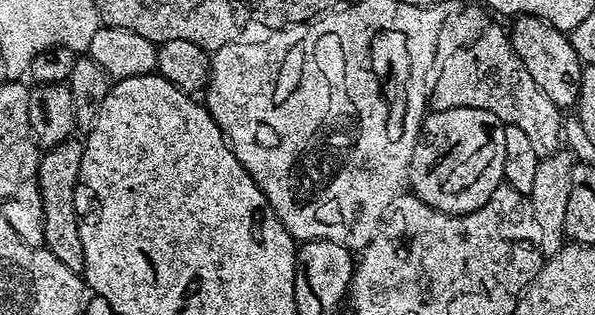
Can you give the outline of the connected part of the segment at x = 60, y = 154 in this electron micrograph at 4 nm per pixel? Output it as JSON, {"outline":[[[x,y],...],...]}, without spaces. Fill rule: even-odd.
{"outline":[[[70,136],[59,145],[48,147],[41,154],[41,163],[37,169],[37,183],[43,204],[44,249],[49,250],[55,260],[67,264],[67,268],[76,274],[81,274],[85,268],[83,240],[79,236],[81,222],[77,218],[77,190],[81,181],[84,151],[84,141],[80,137]]]}

